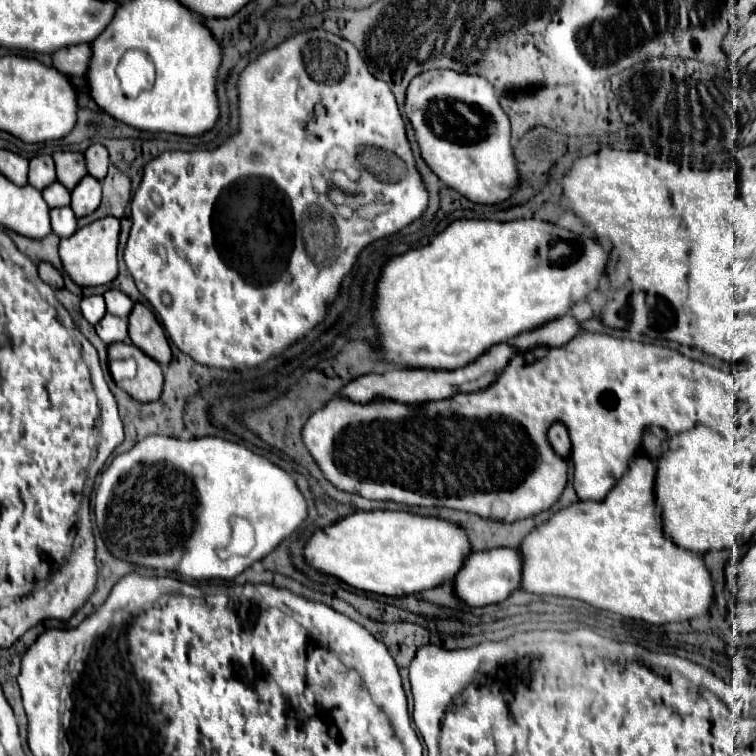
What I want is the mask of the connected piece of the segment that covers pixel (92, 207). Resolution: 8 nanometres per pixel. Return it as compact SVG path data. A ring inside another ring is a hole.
M85 176L71 192L71 210L77 218L93 214L101 202L101 182L93 176Z

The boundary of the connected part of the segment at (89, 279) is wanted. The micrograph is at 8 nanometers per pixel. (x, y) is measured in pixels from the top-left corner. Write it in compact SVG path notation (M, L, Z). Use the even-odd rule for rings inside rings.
M107 216L91 222L89 226L79 228L73 236L63 238L59 244L59 258L63 262L63 270L69 278L79 286L101 286L111 284L117 276L117 242L119 242L119 218Z

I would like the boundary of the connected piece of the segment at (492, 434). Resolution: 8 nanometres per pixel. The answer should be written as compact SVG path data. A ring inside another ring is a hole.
M579 332L565 346L537 348L537 356L535 356L535 352L533 354L527 352L527 354L521 354L521 356L516 354L511 360L511 364L507 364L507 368L495 378L495 384L491 384L491 388L483 388L483 390L477 390L477 392L465 392L465 394L461 392L461 394L455 394L447 400L425 402L425 404L409 404L409 406L407 404L397 404L397 402L379 402L379 400L371 402L371 404L353 404L353 402L347 402L347 400L333 398L327 406L323 406L321 410L311 414L311 418L305 422L305 426L301 430L301 436L303 436L305 448L313 456L313 460L319 466L319 470L323 472L325 480L329 480L337 490L355 492L355 494L359 494L363 498L369 498L369 500L391 500L391 502L397 502L397 504L421 506L421 508L441 506L441 508L471 512L471 514L491 518L491 520L511 522L511 520L519 520L519 518L529 518L533 514L539 514L539 512L551 508L559 500L559 496L565 488L567 464L565 464L563 458L559 458L553 452L553 448L547 442L547 428L550 428L555 422L561 422L567 428L567 432L571 434L573 486L575 486L575 492L577 492L579 500L603 500L605 494L617 484L617 480L627 470L629 460L635 456L635 448L641 448L641 436L643 436L645 426L653 424L653 426L664 428L669 438L669 436L675 436L675 434L683 434L683 432L695 428L697 424L717 422L717 416L719 416L717 412L725 412L723 404L729 404L729 412L735 412L735 408L733 408L735 406L735 384L733 384L731 376L725 374L723 370L717 370L717 368L701 364L701 362L693 362L693 360L681 356L679 352L675 352L671 348L633 342L633 340L619 340L619 338L611 338L611 336L605 336L605 334ZM545 348L547 348L547 352L551 352L551 356L547 356L547 358L541 356L541 350L545 350Z

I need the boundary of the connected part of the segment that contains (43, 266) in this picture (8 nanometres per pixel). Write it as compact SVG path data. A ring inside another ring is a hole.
M49 262L39 264L39 278L51 288L63 288L63 276Z

